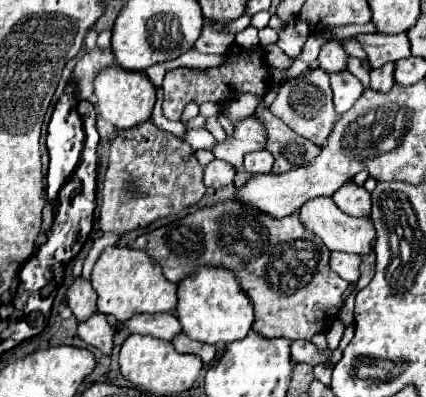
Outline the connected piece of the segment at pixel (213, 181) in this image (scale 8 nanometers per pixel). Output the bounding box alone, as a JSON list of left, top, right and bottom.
[203,159,235,187]

